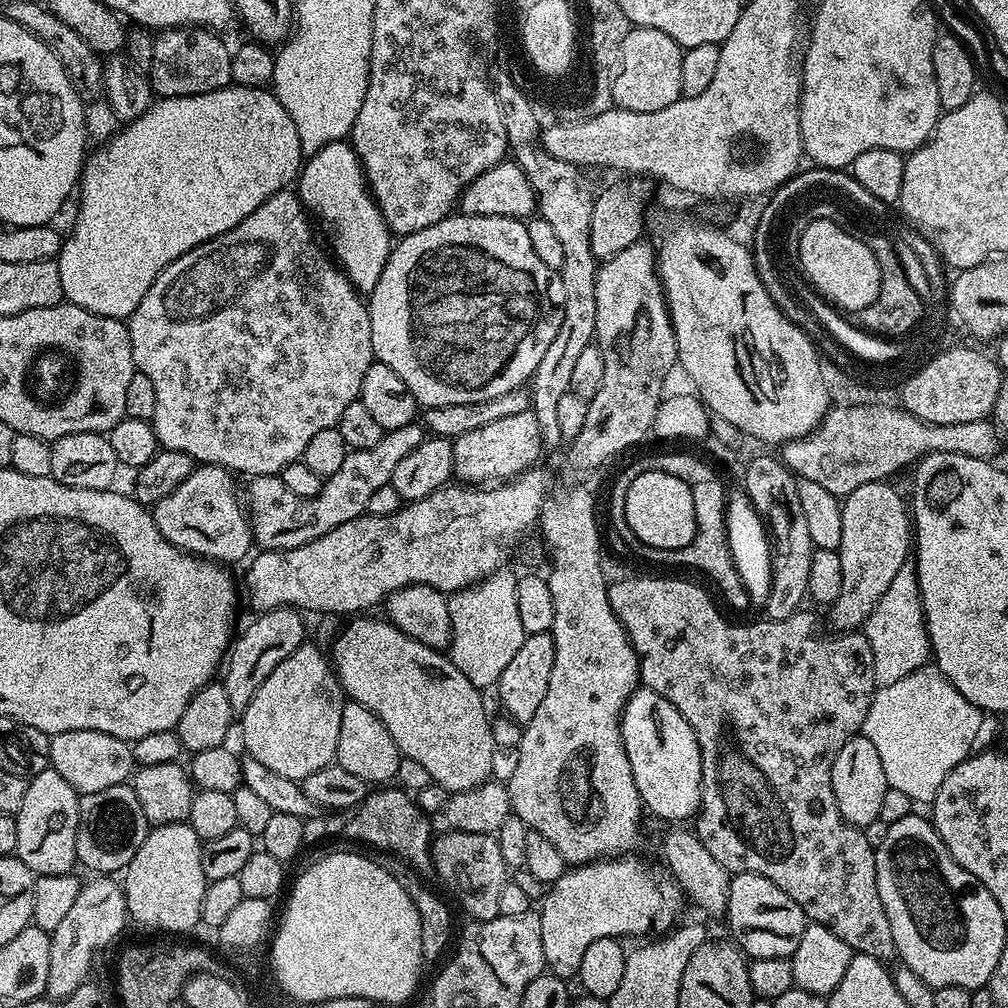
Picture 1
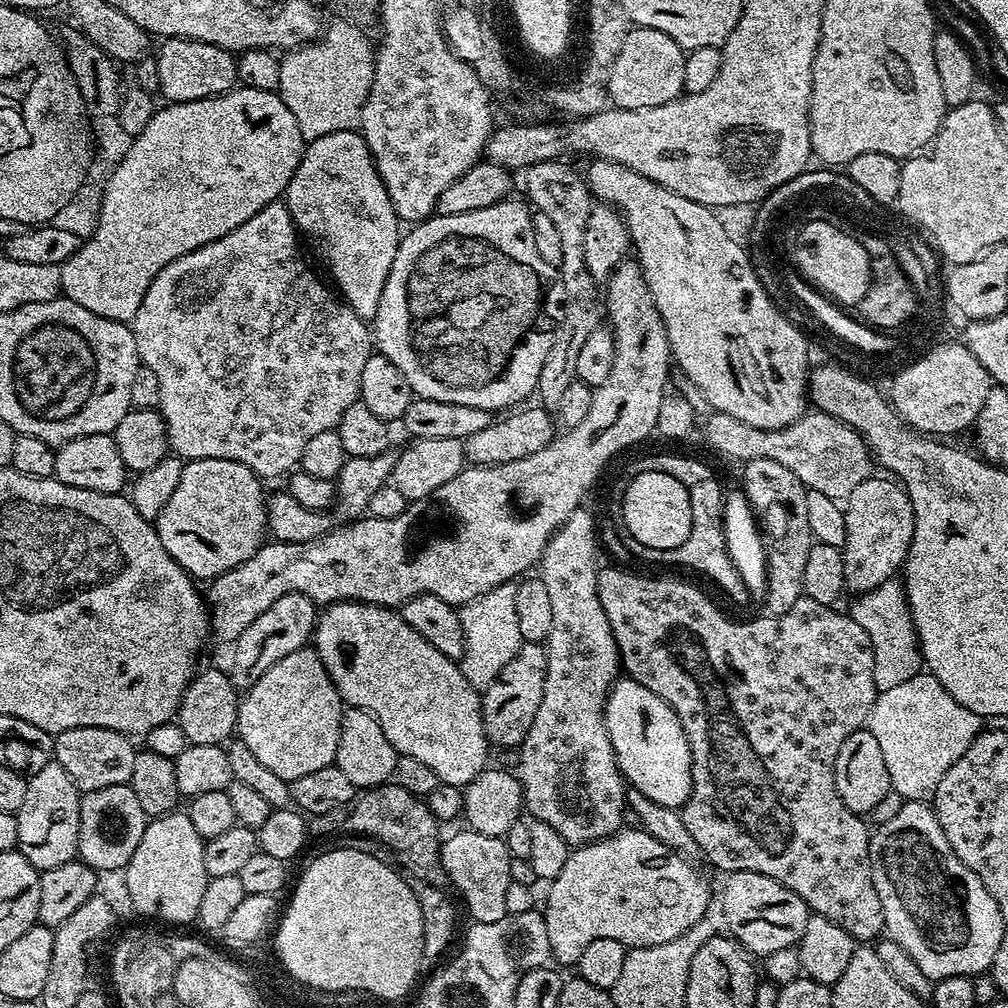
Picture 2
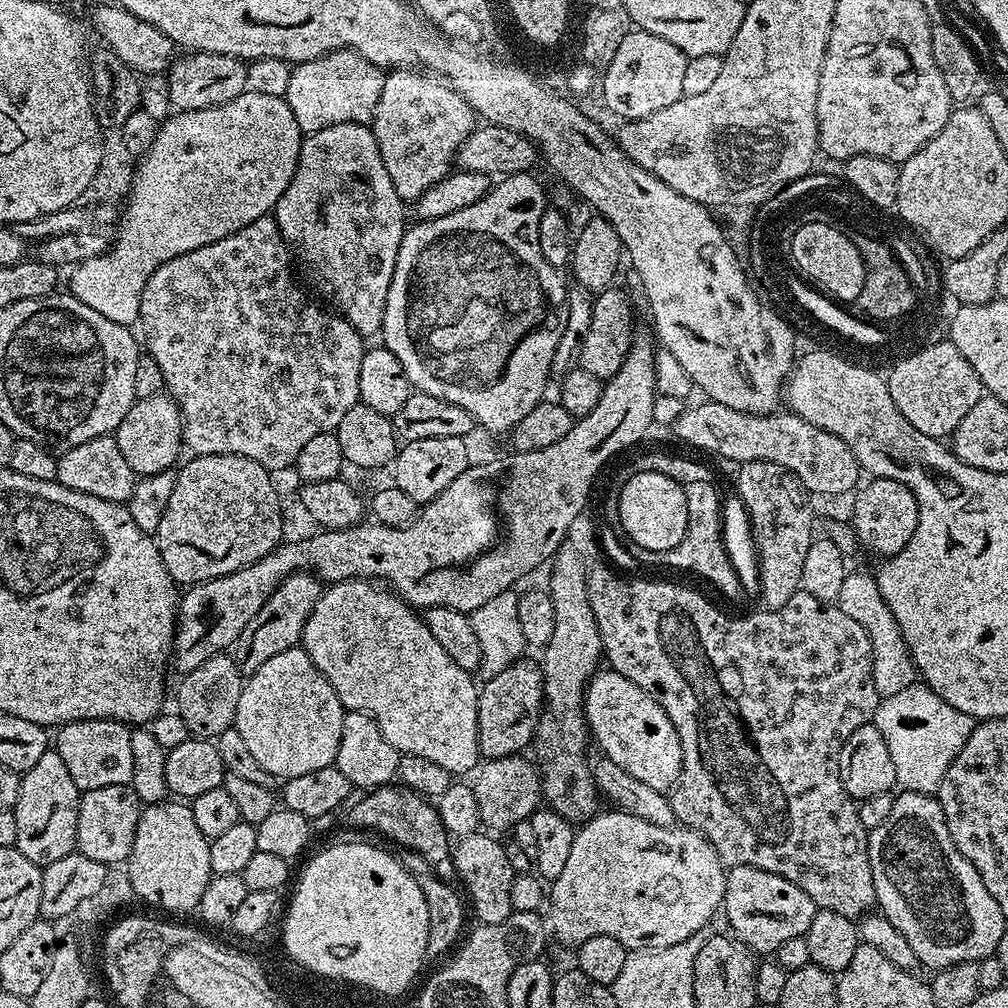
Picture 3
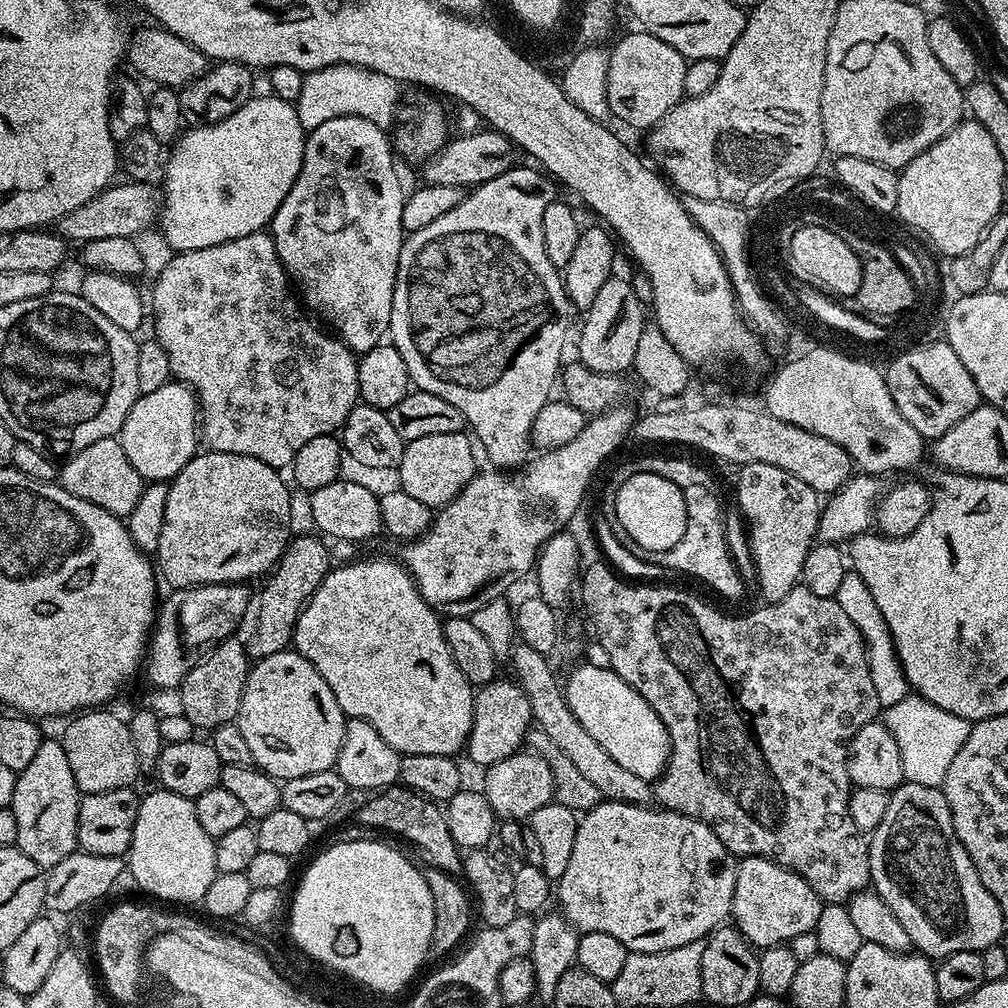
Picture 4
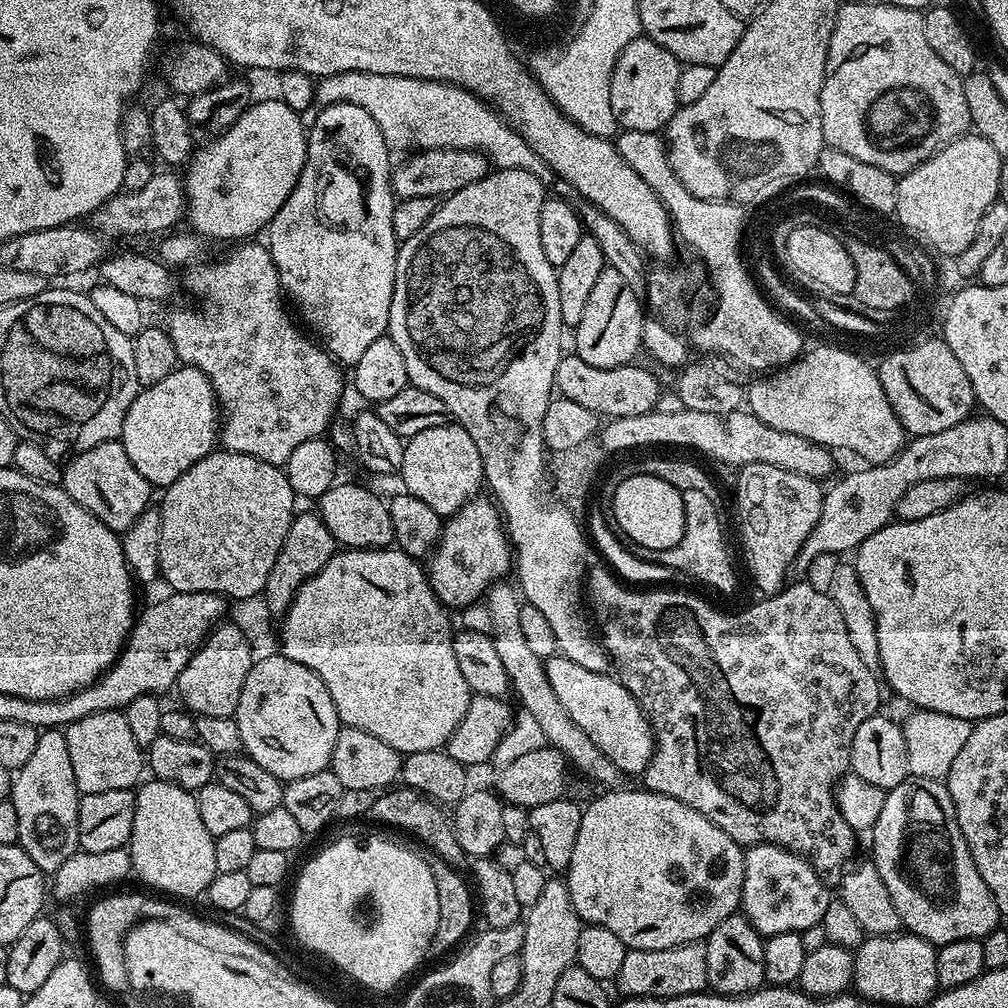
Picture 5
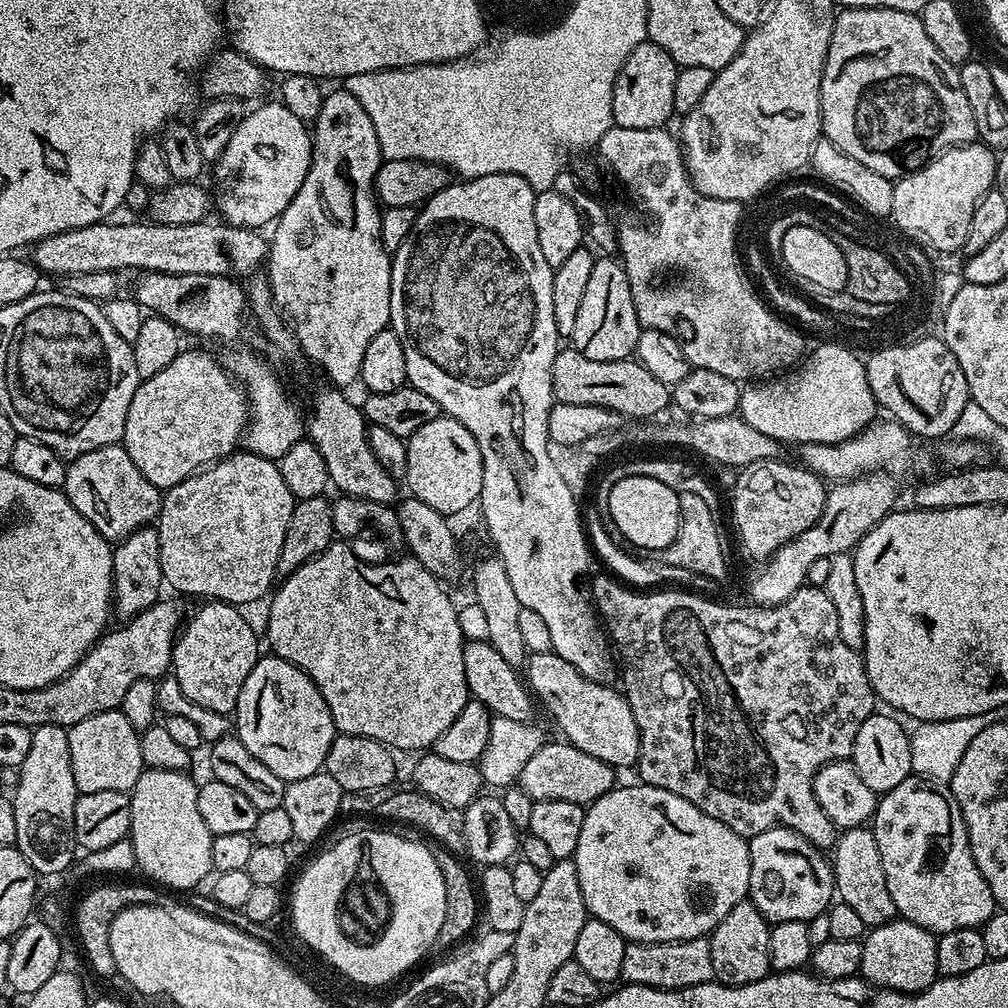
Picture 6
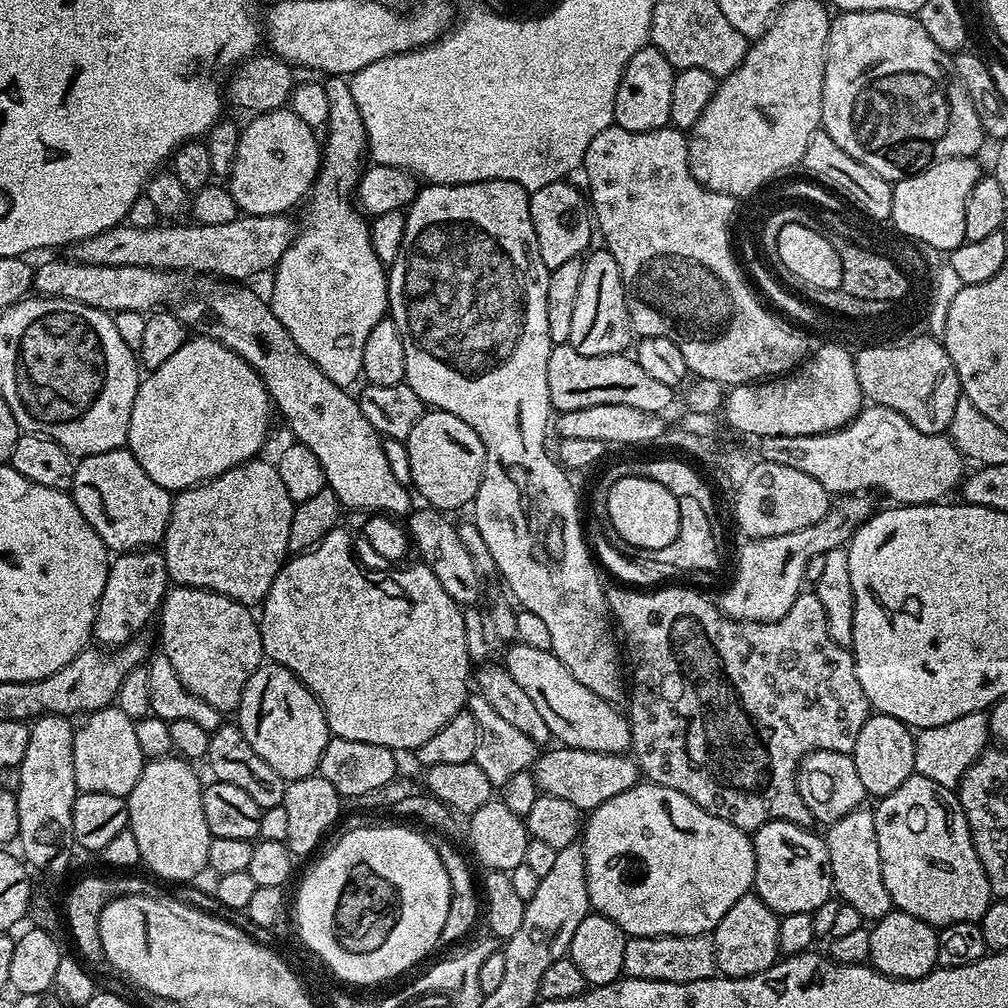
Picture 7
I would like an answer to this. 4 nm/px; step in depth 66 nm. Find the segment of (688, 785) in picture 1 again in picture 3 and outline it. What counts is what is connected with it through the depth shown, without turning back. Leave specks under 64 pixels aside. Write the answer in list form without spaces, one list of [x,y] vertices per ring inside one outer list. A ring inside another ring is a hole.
[[[597,671],[584,693],[584,718],[607,760],[622,766],[622,770],[646,782],[653,790],[667,793],[676,787],[676,779],[682,770],[680,739],[674,730],[674,722],[670,722],[664,708],[658,706],[646,690],[617,672]]]

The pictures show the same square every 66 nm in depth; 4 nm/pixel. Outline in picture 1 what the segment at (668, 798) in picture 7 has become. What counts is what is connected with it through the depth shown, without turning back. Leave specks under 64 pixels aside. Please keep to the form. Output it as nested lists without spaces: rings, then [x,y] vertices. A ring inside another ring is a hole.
[[[621,854],[569,867],[563,878],[545,891],[544,909],[538,912],[547,971],[561,978],[575,977],[590,942],[598,942],[603,936],[625,938],[644,936],[652,931],[667,933],[677,923],[680,907],[686,904],[680,885],[675,879],[667,879],[660,881],[636,854]]]

